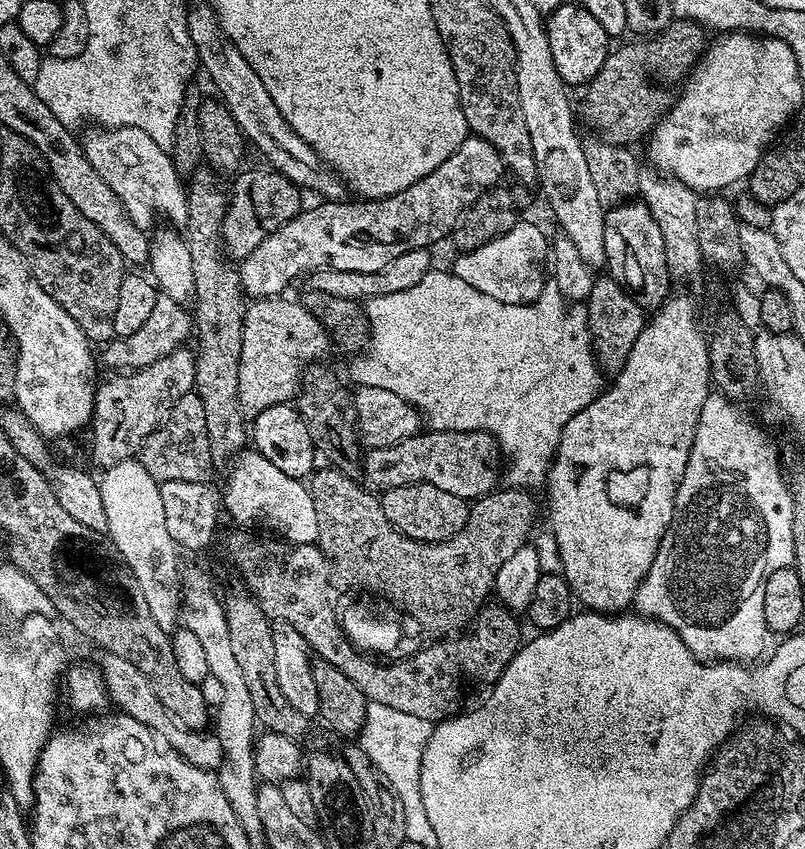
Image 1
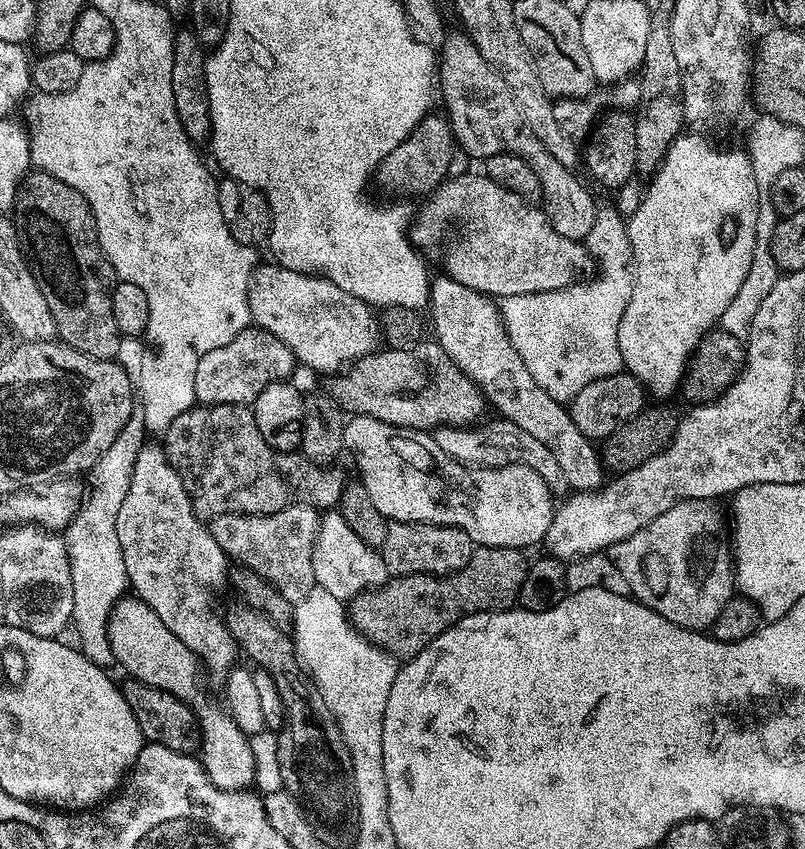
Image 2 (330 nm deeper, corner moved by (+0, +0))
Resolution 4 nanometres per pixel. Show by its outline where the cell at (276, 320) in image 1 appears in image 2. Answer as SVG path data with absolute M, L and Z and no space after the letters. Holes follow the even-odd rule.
M425 338L419 344L406 350L388 348L377 350L363 356L343 373L338 400L349 413L357 416L378 418L399 428L418 428L435 430L442 427L467 428L475 425L476 420L486 409L486 401L480 387L462 371L460 367L442 350L442 346Z

